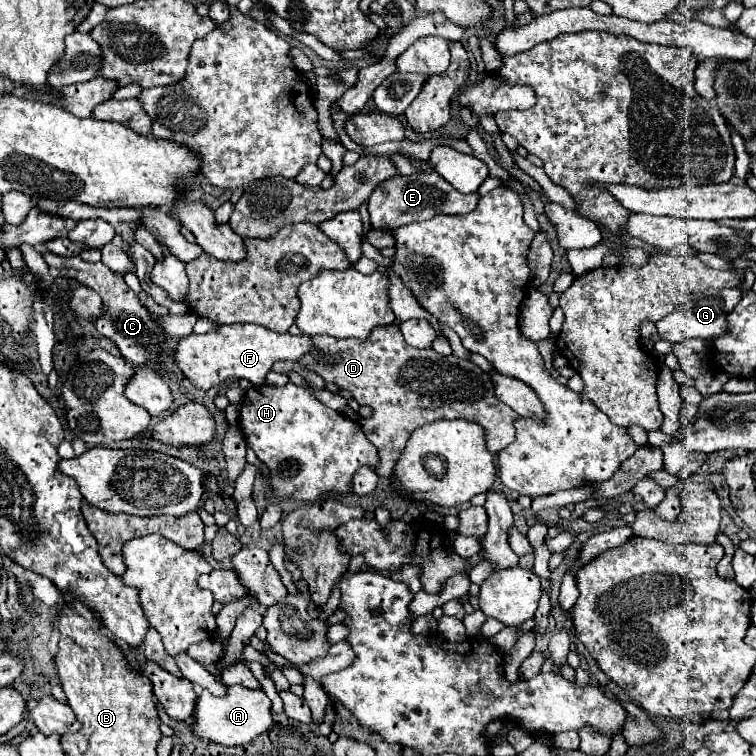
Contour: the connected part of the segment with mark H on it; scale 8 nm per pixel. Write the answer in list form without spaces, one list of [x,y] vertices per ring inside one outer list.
[[[308,383],[250,387],[240,405],[238,427],[256,457],[268,469],[270,489],[276,497],[318,501],[330,493],[338,497],[350,495],[354,473],[362,465],[368,465],[372,471],[380,465],[380,455],[362,427],[344,413],[326,407]]]

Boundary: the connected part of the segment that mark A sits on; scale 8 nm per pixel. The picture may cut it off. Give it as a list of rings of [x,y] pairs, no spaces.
[[[232,685],[228,697],[214,697],[212,693],[202,691],[202,695],[198,697],[198,709],[192,729],[202,739],[220,745],[240,745],[268,731],[270,725],[272,725],[272,701],[266,697],[266,693],[260,689],[246,689],[244,685]]]

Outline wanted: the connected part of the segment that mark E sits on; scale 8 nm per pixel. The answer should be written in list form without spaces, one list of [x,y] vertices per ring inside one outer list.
[[[396,175],[384,183],[380,183],[374,193],[368,199],[368,213],[370,213],[370,225],[374,229],[396,229],[400,225],[412,223],[412,221],[424,221],[432,219],[436,213],[448,213],[448,215],[464,215],[476,207],[480,199],[480,193],[460,193],[456,191],[442,175]]]

